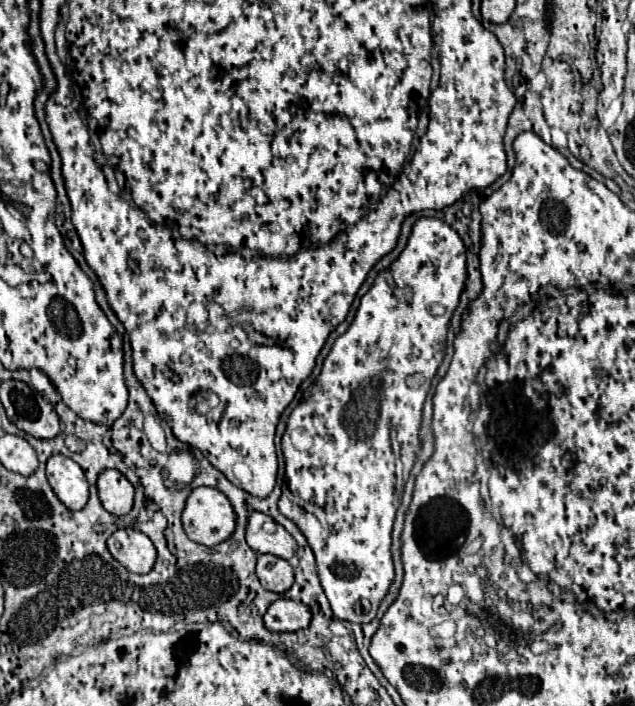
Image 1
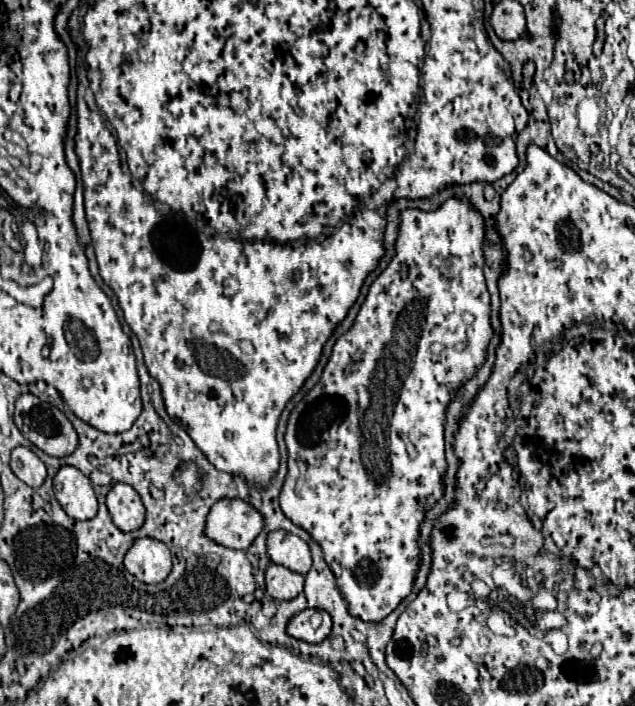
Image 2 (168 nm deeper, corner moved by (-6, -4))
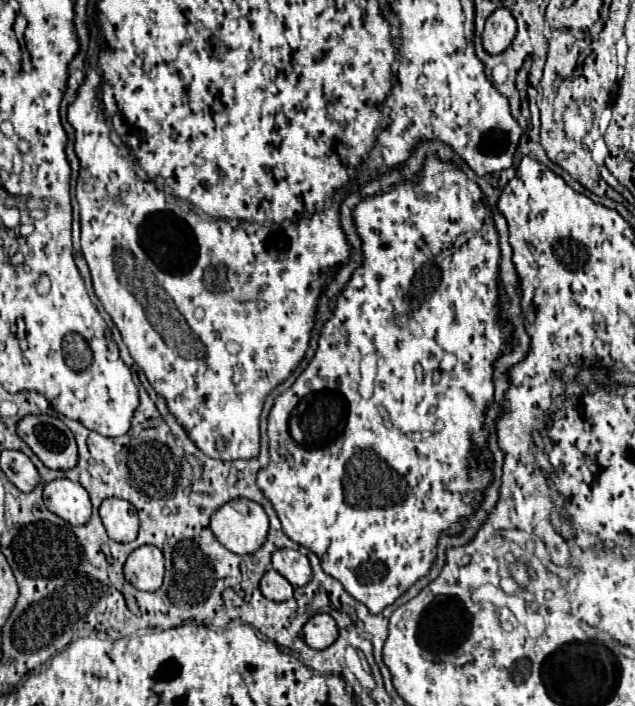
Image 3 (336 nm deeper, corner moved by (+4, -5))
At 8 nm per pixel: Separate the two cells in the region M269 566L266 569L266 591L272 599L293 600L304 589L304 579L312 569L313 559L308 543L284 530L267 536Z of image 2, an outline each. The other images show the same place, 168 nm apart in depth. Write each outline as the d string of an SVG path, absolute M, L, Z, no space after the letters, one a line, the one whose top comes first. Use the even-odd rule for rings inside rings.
M284 530L271 532L267 536L267 553L273 564L279 564L306 576L312 569L313 559L308 543Z
M269 563L265 573L265 589L272 599L293 600L303 592L305 576L302 574L273 563Z

